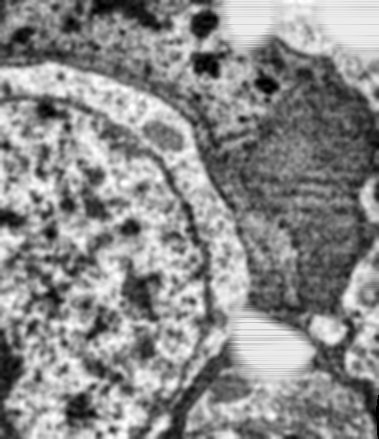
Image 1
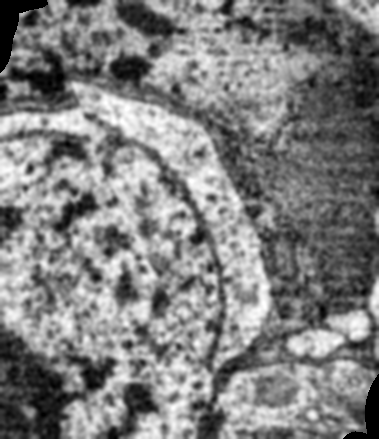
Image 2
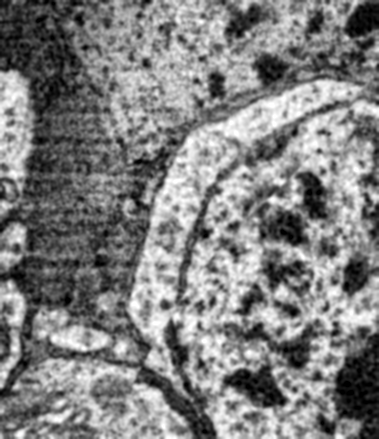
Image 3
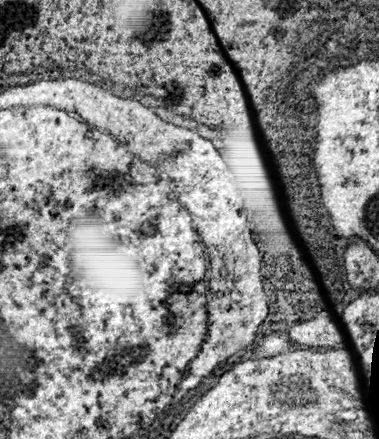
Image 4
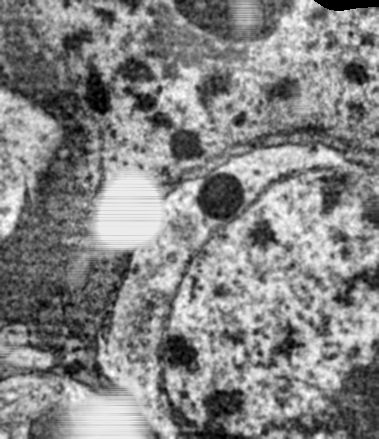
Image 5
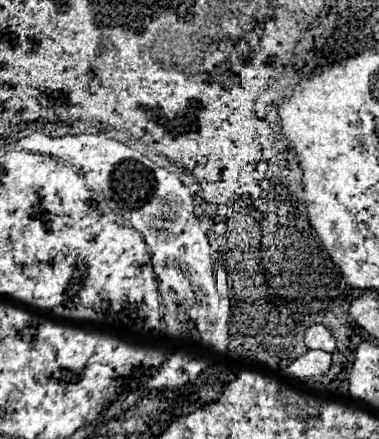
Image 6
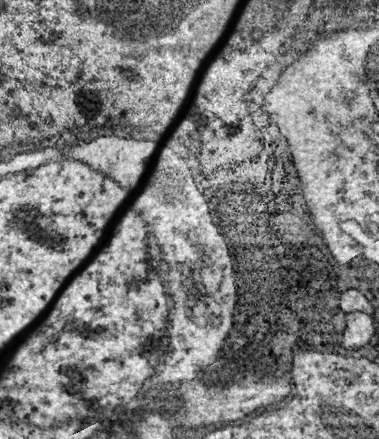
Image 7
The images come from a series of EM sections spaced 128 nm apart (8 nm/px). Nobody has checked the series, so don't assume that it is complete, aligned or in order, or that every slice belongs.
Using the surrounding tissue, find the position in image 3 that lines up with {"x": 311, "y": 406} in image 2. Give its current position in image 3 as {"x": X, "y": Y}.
{"x": 89, "y": 406}

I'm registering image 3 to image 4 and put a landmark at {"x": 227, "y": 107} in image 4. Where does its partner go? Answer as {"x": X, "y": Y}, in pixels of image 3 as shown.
{"x": 166, "y": 109}

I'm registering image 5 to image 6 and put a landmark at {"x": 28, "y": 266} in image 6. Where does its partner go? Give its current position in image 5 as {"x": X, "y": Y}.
{"x": 317, "y": 284}

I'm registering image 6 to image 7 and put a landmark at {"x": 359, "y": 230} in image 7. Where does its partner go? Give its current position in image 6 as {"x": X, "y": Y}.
{"x": 352, "y": 247}

